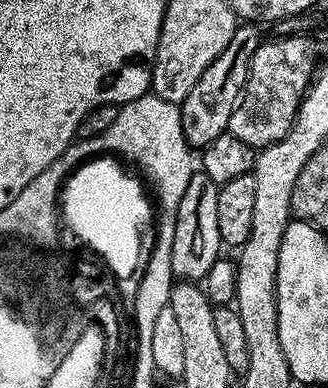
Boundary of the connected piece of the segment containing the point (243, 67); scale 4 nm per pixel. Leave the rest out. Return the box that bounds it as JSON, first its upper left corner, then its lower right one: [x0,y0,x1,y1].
[181,22,262,150]

